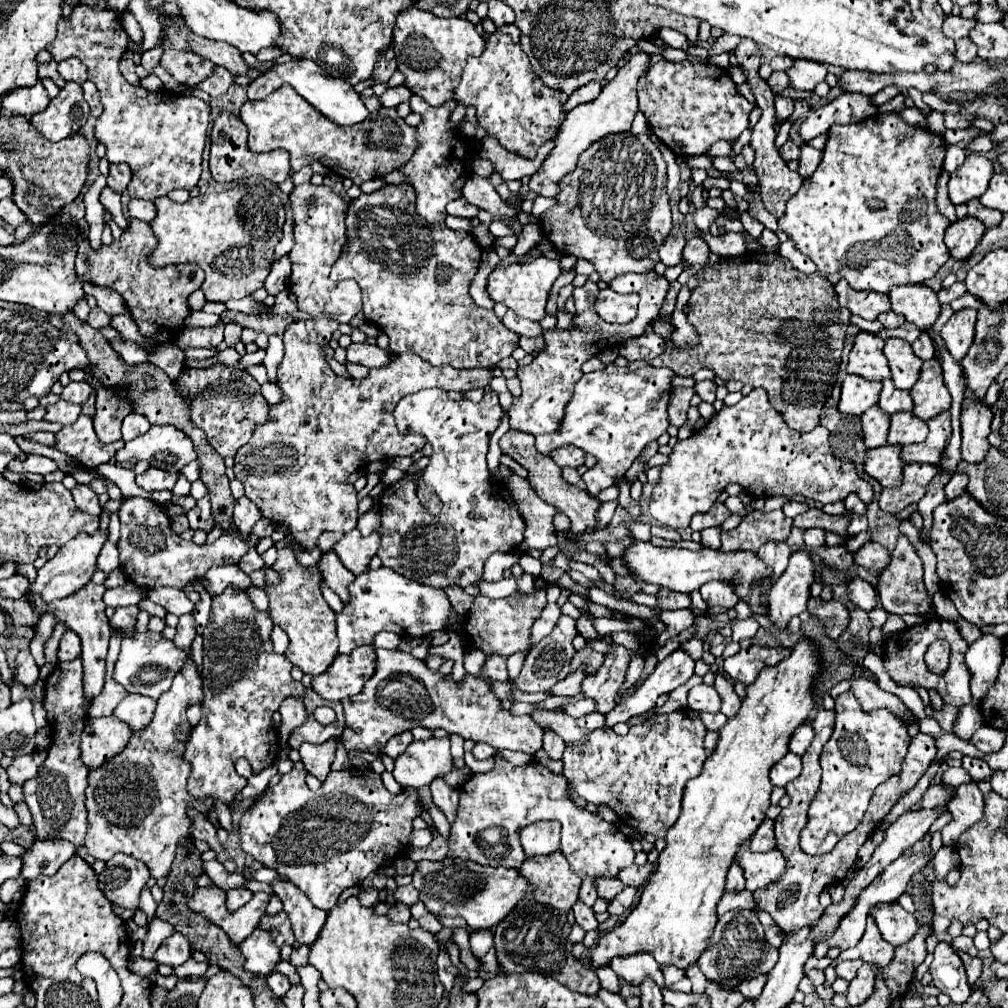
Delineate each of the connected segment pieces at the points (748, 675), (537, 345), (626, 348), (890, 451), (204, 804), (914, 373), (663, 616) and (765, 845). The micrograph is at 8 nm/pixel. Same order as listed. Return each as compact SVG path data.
M751 645L747 649L741 649L737 655L725 659L723 669L725 673L729 673L735 681L741 681L743 685L753 683L761 669L765 667L773 667L777 665L783 657L787 657L791 651L777 645L777 647L759 647L759 645Z
M521 337L519 339L519 347L525 351L525 353L533 353L533 351L543 351L543 347L545 347L545 343L543 343L543 339L541 337L537 337L537 339L529 339L529 337Z
M643 333L641 337L633 337L625 341L619 347L619 355L623 355L629 361L635 361L635 359L651 361L653 357L661 355L663 349L665 349L665 341L657 333Z
M877 447L869 449L865 455L865 473L879 481L883 489L895 489L901 483L901 471L903 471L903 461L901 461L901 447Z
M189 659L183 671L175 675L171 689L157 699L151 723L137 735L137 743L143 745L127 743L127 747L109 759L109 763L89 771L89 785L85 789L85 849L91 857L109 861L115 853L127 853L141 859L149 867L151 877L167 877L177 843L191 835L191 817L187 811L195 809L201 815L209 815L213 809L211 799L195 799L187 793L191 765L183 759L185 743L191 735L185 711L201 701L201 677L195 671L193 659Z
M887 339L883 353L889 359L895 387L903 391L911 391L911 387L919 379L923 361L911 351L911 345L903 339Z
M691 609L661 611L659 617L667 627L667 630L659 635L659 645L665 645L673 635L677 635L677 633L681 633L681 631L689 629L693 625L693 613L691 613Z
M765 819L761 823L761 827L757 829L757 833L753 835L751 843L749 843L749 849L751 851L761 851L761 853L767 853L771 849L775 849L775 837L773 837L773 821L771 819Z

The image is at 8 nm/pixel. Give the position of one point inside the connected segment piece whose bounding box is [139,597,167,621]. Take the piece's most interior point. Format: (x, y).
(154, 609)

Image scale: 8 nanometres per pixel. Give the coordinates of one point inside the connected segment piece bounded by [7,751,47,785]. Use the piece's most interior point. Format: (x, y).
(23, 768)

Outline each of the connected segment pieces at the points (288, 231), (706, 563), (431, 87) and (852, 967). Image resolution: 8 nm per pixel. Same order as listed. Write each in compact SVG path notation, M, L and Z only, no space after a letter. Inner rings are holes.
M287 203L285 205L286 210L286 221L283 225L283 237L281 241L277 244L274 251L274 259L272 263L279 260L282 256L289 253L294 245L293 241L293 211L291 209L291 205Z
M637 541L633 547L625 551L623 559L631 569L631 573L639 575L643 581L677 593L691 593L715 579L731 583L739 601L745 601L755 615L767 615L767 601L761 599L761 593L763 593L763 585L771 581L771 567L767 567L767 563L763 563L763 559L757 557L757 553L751 551L725 553L721 549L707 549L707 547L699 551L689 551L681 547L665 549L665 547L655 547L649 541Z
M411 7L401 11L397 17L393 31L393 51L399 71L405 75L405 85L429 105L441 107L445 101L453 99L455 87L463 75L463 67L467 65L467 57L479 57L485 51L485 39L467 19L439 19L429 11Z
M841 961L841 963L837 963L835 965L835 969L837 969L837 975L839 977L843 977L843 979L851 979L855 973L857 973L857 969L861 967L863 963L859 963L859 961Z

